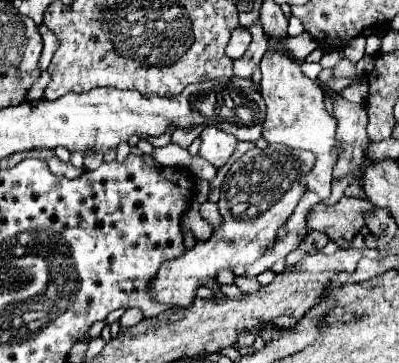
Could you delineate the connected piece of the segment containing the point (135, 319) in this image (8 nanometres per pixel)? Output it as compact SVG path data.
M126 309L124 315L120 317L120 327L126 329L126 327L132 327L140 321L142 321L142 311L140 309Z

